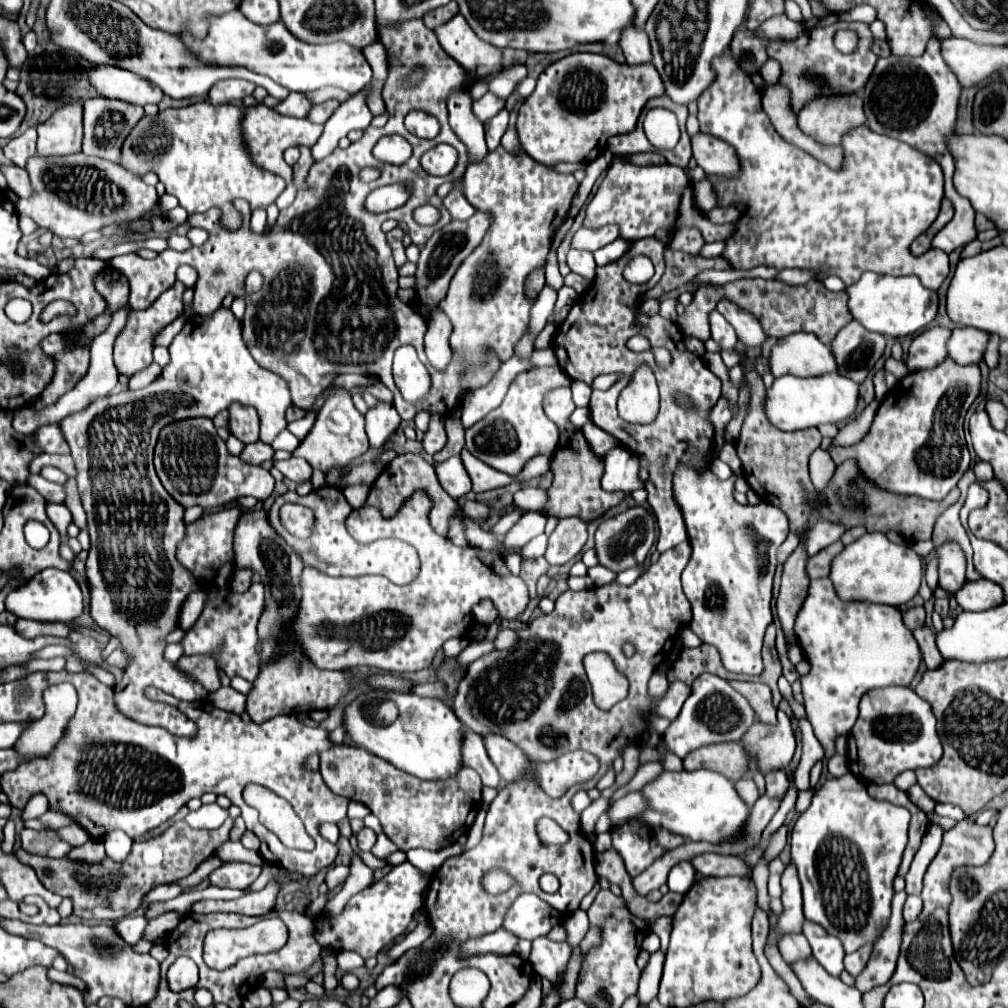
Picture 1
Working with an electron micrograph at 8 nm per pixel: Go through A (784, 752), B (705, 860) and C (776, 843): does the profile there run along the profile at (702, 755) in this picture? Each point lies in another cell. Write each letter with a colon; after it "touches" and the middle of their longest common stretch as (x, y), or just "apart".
A: touches (745, 748)
B: apart
C: apart

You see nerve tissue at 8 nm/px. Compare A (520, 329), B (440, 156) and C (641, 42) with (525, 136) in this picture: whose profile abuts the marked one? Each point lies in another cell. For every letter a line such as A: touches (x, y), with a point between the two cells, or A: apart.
A: touches (535, 159)
B: apart
C: touches (638, 64)

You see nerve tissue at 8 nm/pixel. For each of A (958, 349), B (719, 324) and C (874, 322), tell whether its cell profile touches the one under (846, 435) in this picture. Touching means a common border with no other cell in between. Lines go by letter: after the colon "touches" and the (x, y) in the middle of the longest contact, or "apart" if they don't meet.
A: apart
B: apart
C: apart

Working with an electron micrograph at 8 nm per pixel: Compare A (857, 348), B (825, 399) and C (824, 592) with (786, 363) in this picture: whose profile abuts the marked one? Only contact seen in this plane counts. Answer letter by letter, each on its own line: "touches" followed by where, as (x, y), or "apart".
A: touches (834, 357)
B: touches (806, 377)
C: apart

